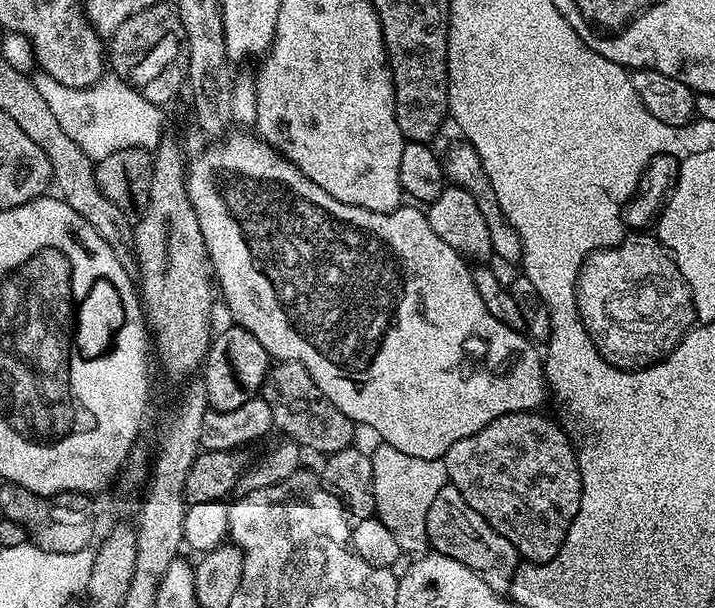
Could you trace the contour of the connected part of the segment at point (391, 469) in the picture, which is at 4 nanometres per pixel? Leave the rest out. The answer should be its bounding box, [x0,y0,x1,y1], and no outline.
[371,443,448,554]

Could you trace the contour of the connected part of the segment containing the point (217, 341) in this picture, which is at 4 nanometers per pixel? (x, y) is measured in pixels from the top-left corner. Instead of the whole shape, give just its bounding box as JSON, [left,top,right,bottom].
[202,326,270,412]

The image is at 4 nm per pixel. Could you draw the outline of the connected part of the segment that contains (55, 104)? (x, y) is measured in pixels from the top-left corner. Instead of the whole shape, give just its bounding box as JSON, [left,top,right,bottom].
[32,71,166,162]

